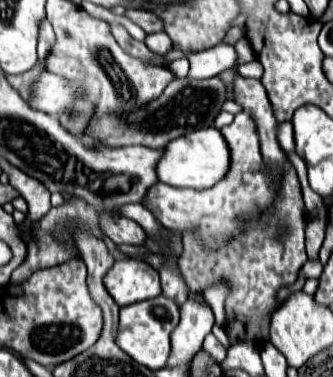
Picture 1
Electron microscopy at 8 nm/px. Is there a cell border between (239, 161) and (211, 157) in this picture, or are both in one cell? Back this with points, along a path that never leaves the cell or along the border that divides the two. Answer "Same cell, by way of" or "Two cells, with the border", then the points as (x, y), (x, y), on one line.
Two cells, with the border (160, 182), (177, 188), (202, 190), (209, 189), (222, 181), (230, 170), (230, 148), (220, 130)

